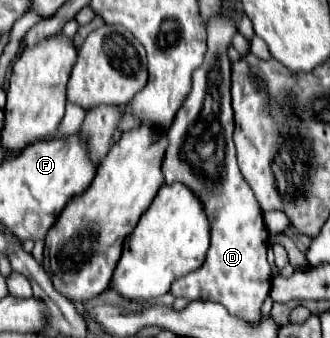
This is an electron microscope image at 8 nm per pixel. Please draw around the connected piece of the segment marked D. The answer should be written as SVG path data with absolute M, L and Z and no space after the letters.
M215 16L215 20L207 20L207 52L205 62L193 72L193 88L179 108L171 128L167 130L169 148L163 162L163 174L165 182L183 182L187 184L197 198L205 204L207 218L211 222L211 246L207 252L205 264L175 280L171 286L171 292L175 298L187 298L187 300L209 300L219 302L227 308L231 316L237 316L247 322L255 322L261 316L261 304L269 296L271 290L271 270L267 264L267 226L263 222L263 212L249 188L249 184L243 180L241 170L237 166L235 156L235 144L233 144L233 108L231 108L231 60L227 56L227 48L231 46L231 40L237 32L237 16Z

